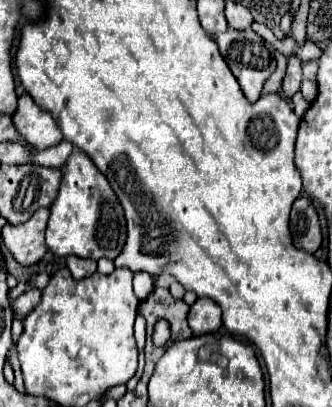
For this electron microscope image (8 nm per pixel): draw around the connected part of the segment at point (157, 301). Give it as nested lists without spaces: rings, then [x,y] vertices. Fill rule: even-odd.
[[[156,286],[152,296],[146,298],[140,304],[142,312],[152,312],[152,314],[144,314],[146,318],[146,326],[154,326],[156,320],[164,318],[170,324],[170,338],[172,340],[182,340],[182,338],[190,338],[192,330],[186,322],[188,316],[188,306],[182,300],[174,300],[168,292],[168,288],[160,288]]]

